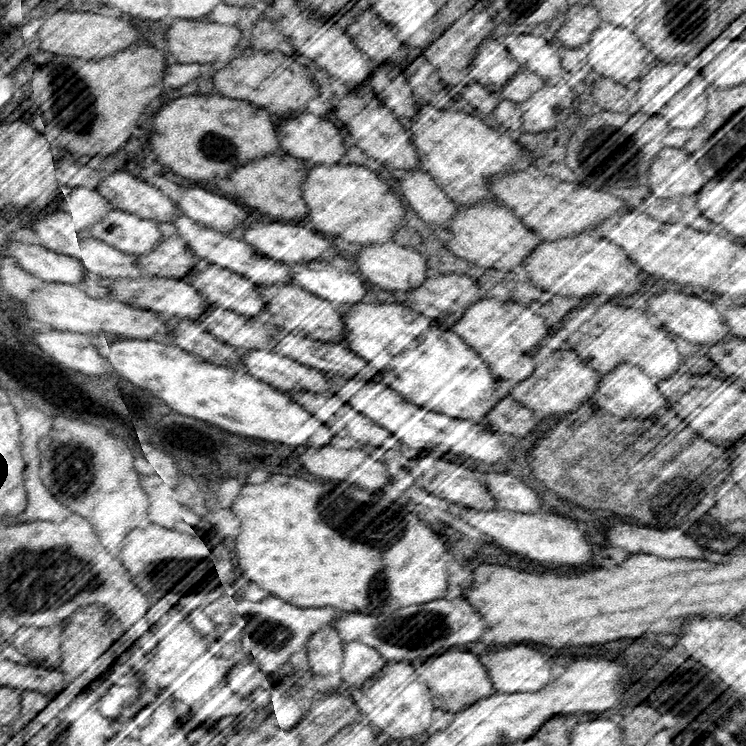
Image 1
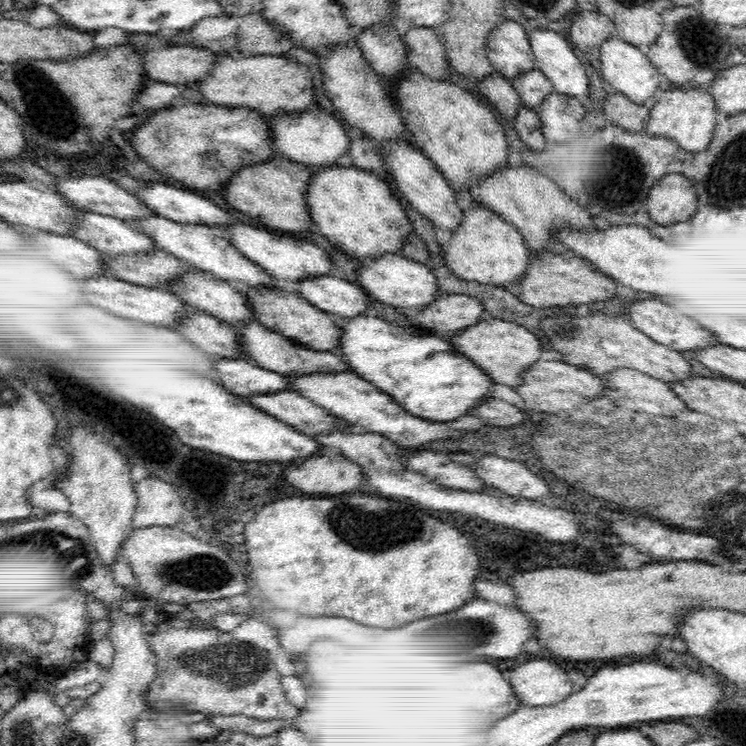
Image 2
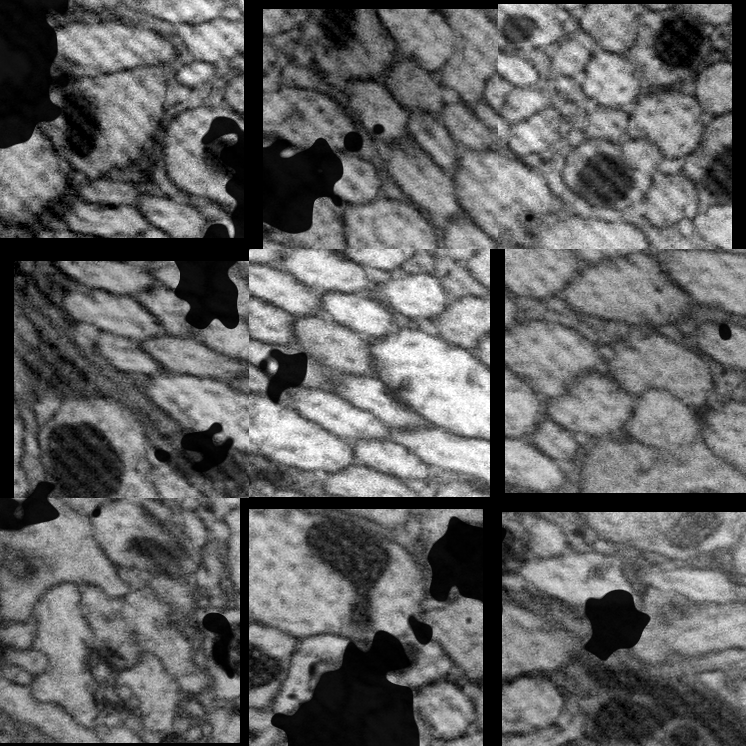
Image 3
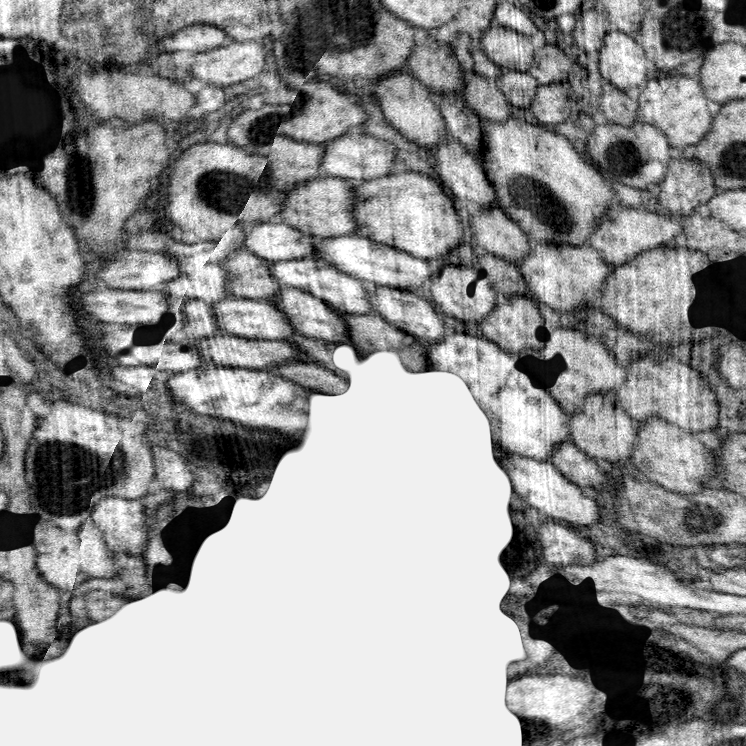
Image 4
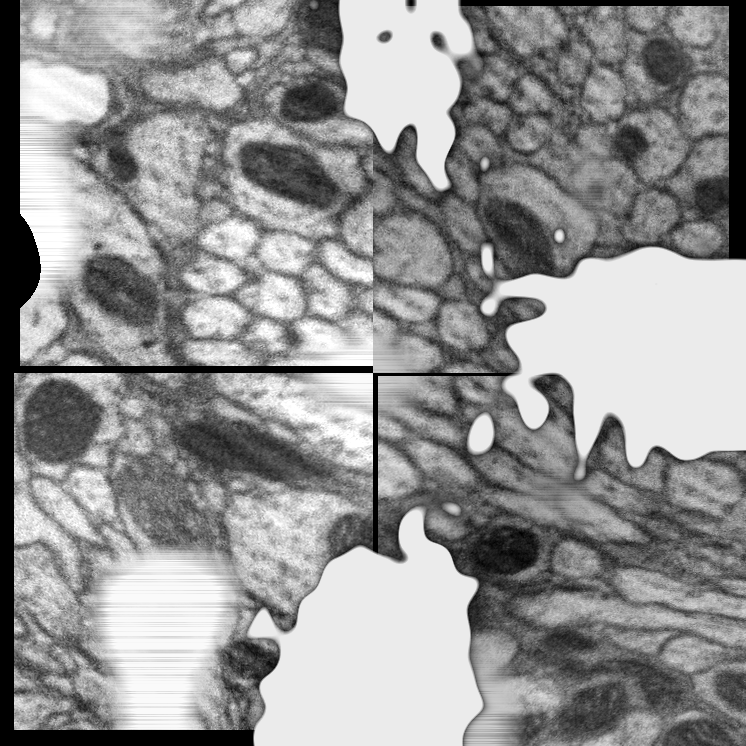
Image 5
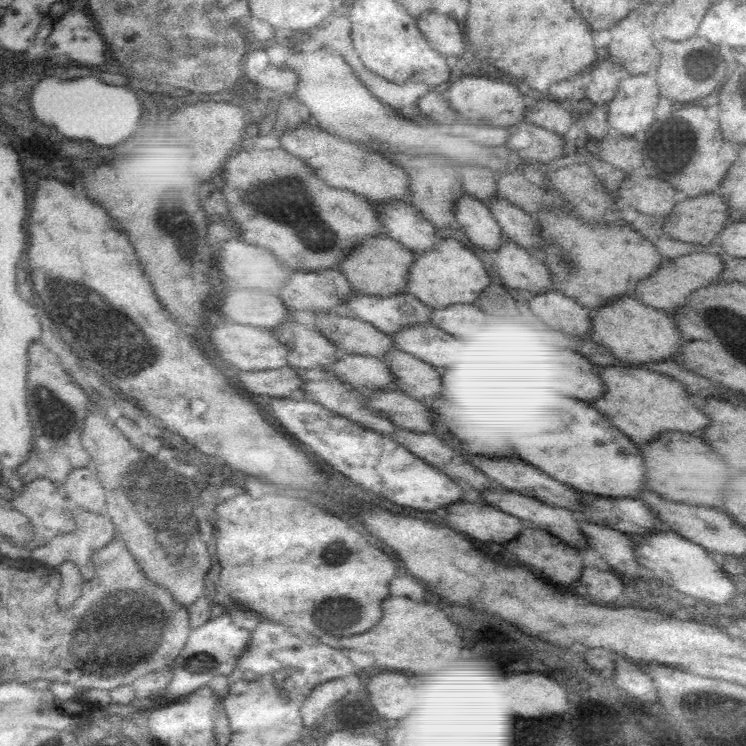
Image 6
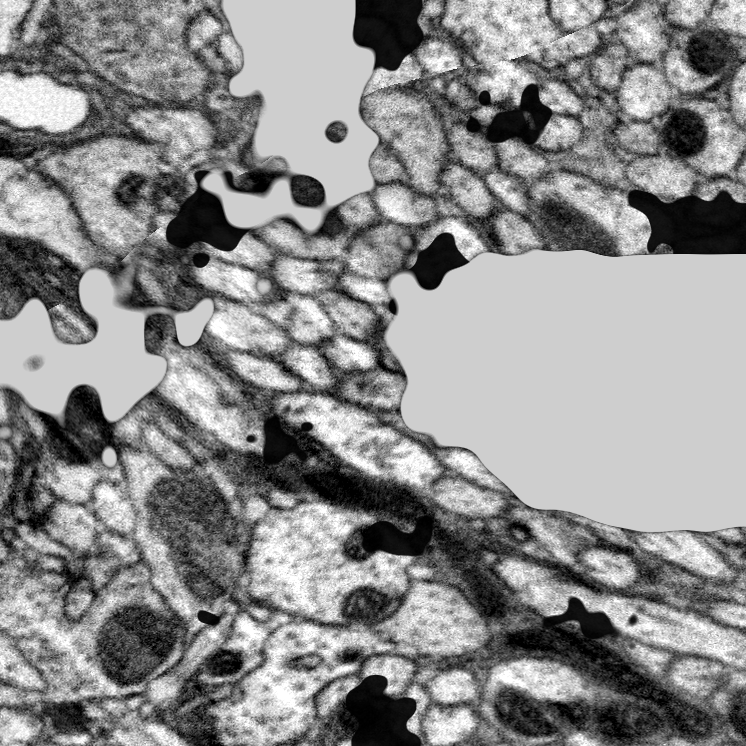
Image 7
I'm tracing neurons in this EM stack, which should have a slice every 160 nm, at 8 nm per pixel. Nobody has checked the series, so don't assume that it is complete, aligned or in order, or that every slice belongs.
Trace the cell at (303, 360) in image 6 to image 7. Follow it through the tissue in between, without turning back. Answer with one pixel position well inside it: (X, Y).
(305, 319)

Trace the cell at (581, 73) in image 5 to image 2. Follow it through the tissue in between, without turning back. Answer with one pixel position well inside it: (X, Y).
(589, 27)

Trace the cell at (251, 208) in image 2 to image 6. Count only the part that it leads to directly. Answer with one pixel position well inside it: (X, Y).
(380, 267)

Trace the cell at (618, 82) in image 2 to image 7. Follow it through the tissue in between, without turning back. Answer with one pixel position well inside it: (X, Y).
(645, 94)

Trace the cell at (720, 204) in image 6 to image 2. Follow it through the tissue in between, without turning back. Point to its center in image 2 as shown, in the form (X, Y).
(672, 201)

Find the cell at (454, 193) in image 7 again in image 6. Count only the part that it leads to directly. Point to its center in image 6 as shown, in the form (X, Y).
(483, 230)

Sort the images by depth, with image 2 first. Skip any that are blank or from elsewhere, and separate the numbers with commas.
2, 1, 3, 4, 5, 7, 6

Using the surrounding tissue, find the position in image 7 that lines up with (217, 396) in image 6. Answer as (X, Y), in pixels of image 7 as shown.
(251, 398)

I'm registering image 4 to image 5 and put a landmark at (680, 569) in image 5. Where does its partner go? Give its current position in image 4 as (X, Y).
(703, 573)

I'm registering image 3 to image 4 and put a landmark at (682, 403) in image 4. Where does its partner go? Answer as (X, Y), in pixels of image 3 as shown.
(699, 391)

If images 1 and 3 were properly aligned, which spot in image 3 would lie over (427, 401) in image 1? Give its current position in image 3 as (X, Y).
(426, 416)

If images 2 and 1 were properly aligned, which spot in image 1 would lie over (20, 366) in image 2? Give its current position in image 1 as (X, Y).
(14, 376)

